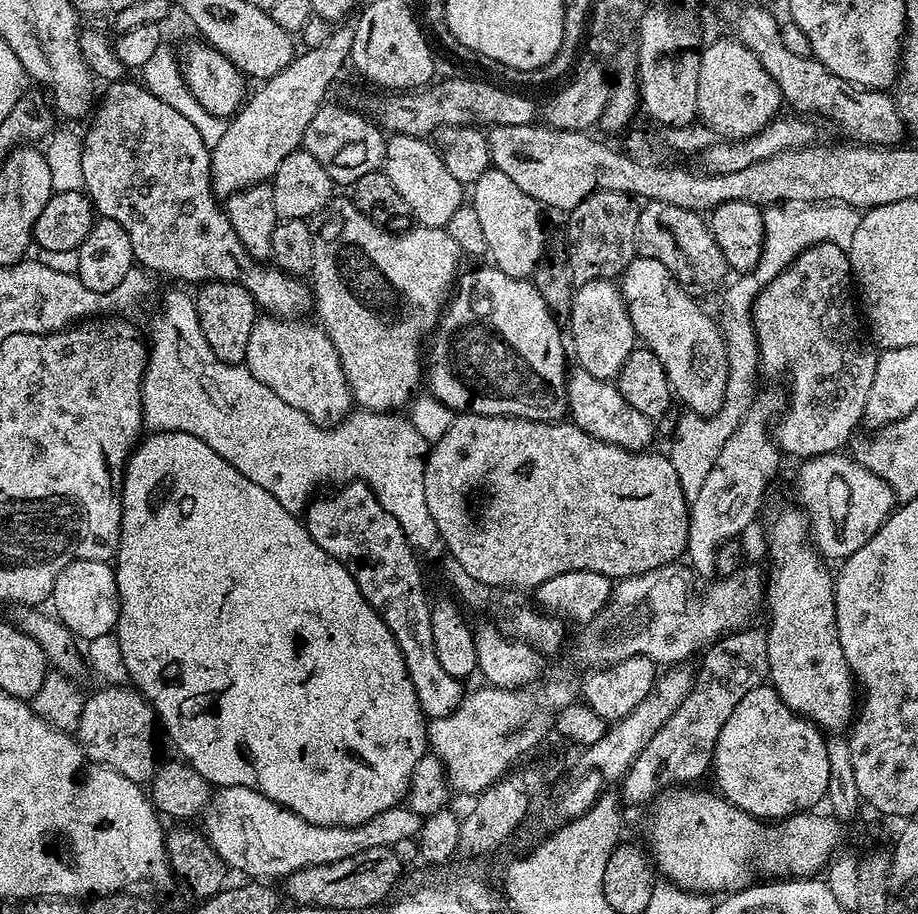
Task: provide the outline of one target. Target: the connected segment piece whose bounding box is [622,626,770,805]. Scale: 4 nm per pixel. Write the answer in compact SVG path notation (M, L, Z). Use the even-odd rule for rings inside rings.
M752 627L721 636L699 657L700 669L695 669L690 694L686 694L678 710L674 710L671 718L646 742L624 774L622 800L625 805L644 804L652 795L653 799L673 786L691 785L696 782L692 780L711 769L714 746L718 734L722 734L722 726L726 726L726 718L734 714L734 706L738 706L750 690L765 683L770 676L767 631L760 629L759 632Z

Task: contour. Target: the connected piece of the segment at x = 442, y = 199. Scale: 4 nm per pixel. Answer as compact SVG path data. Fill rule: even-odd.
M389 135L384 145L382 171L390 178L390 182L394 182L398 194L402 194L402 199L406 201L411 219L416 219L413 221L417 225L426 228L447 229L450 217L454 215L454 210L458 210L458 206L465 203L465 185L460 184L458 178L450 175L450 170L446 170L446 162L442 162L439 152L436 151L435 143L429 142L427 139L418 136Z

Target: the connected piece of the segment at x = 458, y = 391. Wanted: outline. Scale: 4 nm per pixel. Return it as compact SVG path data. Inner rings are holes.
M494 266L487 267L465 271L454 285L454 291L430 336L432 349L426 352L427 391L434 399L441 400L447 408L460 414L477 412L480 416L563 421L569 415L570 364L564 361L566 340L560 337L561 325L531 279L510 278Z

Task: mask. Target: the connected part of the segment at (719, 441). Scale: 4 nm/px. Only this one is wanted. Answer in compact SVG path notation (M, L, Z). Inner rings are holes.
M838 202L834 206L838 210L838 218L828 218L828 222L824 222L822 228L818 228L818 232L810 232L810 238L804 232L772 232L770 242L764 242L758 266L751 272L735 277L736 280L723 289L725 292L720 302L720 312L716 314L716 321L721 333L729 339L725 346L728 370L725 400L719 412L713 416L683 411L684 414L676 424L674 438L668 450L669 460L678 473L679 484L685 496L691 498L698 494L706 482L707 475L710 474L711 467L714 466L720 449L744 420L745 414L755 405L756 380L760 378L761 371L760 352L755 341L752 341L749 335L746 337L746 330L748 331L750 326L751 308L755 304L756 295L759 291L765 291L769 287L768 284L773 285L778 274L786 268L780 264L780 260L784 260L788 266L806 249L816 244L830 243L845 250L852 244L859 218L844 218L845 204ZM776 234L780 234L780 238L776 238Z

